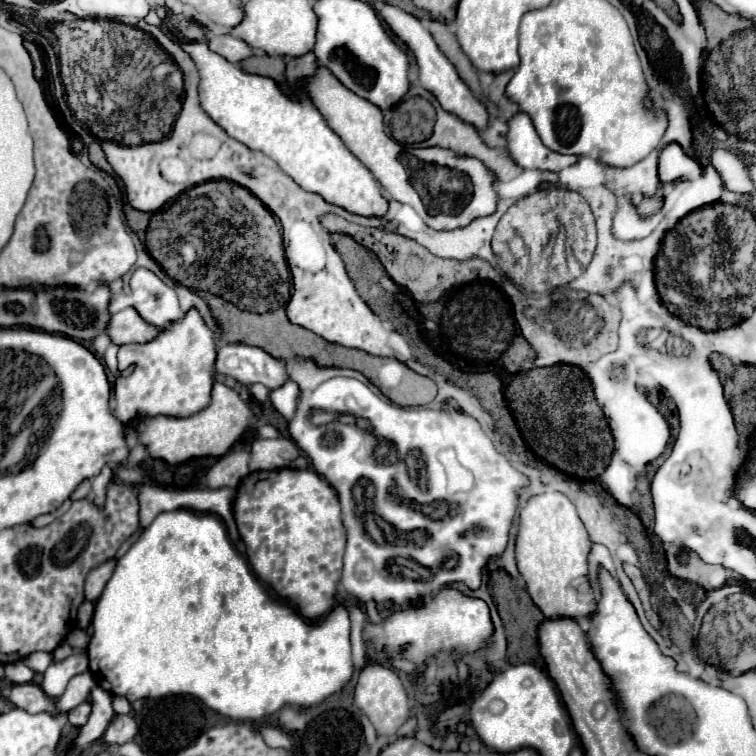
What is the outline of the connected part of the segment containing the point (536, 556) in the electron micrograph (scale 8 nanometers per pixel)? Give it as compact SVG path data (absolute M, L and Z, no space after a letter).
M562 493L534 495L528 499L524 509L520 511L520 525L516 533L516 565L518 565L520 575L526 581L532 601L540 607L540 611L546 617L550 619L582 617L582 615L590 615L592 611L596 611L596 599L592 595L592 587L588 581L588 563L586 563L590 545L592 545L590 537L580 517L576 515L576 507Z

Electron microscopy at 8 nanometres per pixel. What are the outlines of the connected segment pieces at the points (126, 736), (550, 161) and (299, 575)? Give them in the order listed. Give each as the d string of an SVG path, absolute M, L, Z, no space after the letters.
M116 715L104 733L104 741L126 743L126 741L132 741L136 733L138 733L138 725L130 715Z
M516 113L508 121L508 131L504 133L506 149L512 161L522 169L542 169L542 171L562 171L578 161L576 155L560 155L548 151L536 135L532 121L526 113Z
M280 469L250 473L248 479L244 479L244 483L240 483L238 487L236 525L248 547L246 555L254 573L280 597L290 599L294 605L298 605L304 617L320 619L336 605L346 533L340 517L340 501L336 499L336 493L328 485L328 481L322 479L316 471Z

